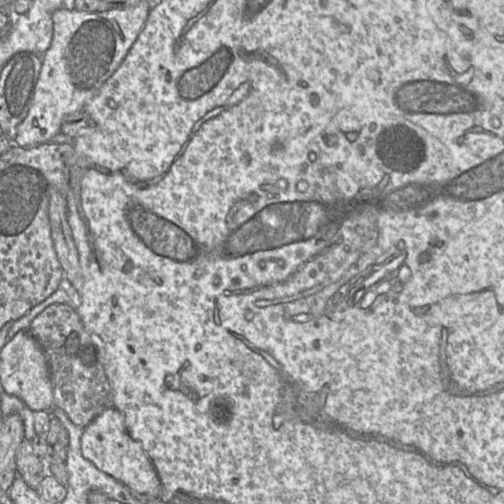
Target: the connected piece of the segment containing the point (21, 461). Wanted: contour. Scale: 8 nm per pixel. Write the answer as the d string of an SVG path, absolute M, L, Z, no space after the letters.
M23 439L16 452L17 476L33 490L37 490L47 473L44 459L38 458L31 445L31 440Z

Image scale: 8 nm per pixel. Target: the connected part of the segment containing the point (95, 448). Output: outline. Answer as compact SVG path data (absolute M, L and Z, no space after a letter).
M116 408L104 410L84 428L81 452L97 469L124 484L134 494L148 495L166 502L166 492L163 491L156 469L142 445L129 436L125 427L125 417Z

